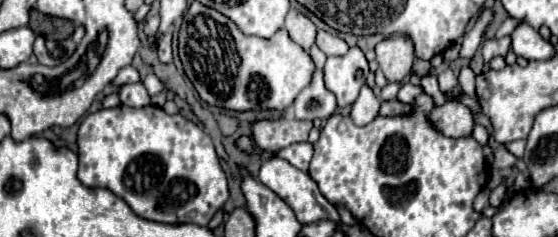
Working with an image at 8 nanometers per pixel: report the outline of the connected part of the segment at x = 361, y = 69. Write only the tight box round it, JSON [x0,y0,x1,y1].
[323,48,369,108]

